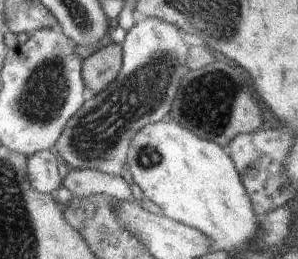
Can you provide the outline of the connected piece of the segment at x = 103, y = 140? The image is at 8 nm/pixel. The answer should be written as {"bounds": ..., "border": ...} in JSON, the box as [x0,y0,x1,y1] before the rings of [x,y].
{"bounds":[53,17,190,175],"border":[[[158,17],[140,19],[127,31],[121,43],[124,63],[120,75],[104,91],[85,101],[54,145],[53,151],[70,169],[97,169],[120,175],[124,166],[128,168],[130,143],[140,129],[168,116],[178,85],[189,72],[186,59],[190,48],[182,39],[184,35],[186,32],[180,27]]]}

